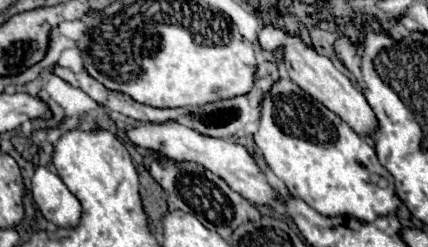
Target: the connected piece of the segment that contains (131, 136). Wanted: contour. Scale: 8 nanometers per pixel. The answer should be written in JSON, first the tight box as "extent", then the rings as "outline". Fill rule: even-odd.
{"extent":[126,120,278,204],"outline":[[[168,120],[168,122],[160,122],[160,124],[138,124],[126,130],[126,136],[130,142],[134,142],[140,148],[150,148],[154,152],[160,152],[172,160],[190,160],[190,162],[198,162],[204,168],[208,168],[210,172],[214,172],[216,176],[220,176],[222,180],[226,180],[226,184],[240,192],[246,200],[250,200],[252,204],[272,204],[278,200],[278,192],[266,182],[264,174],[260,172],[258,164],[254,162],[254,158],[246,152],[244,146],[234,144],[230,140],[212,140],[210,136],[200,136],[198,132],[192,132],[192,128],[176,122],[176,120]]]}

